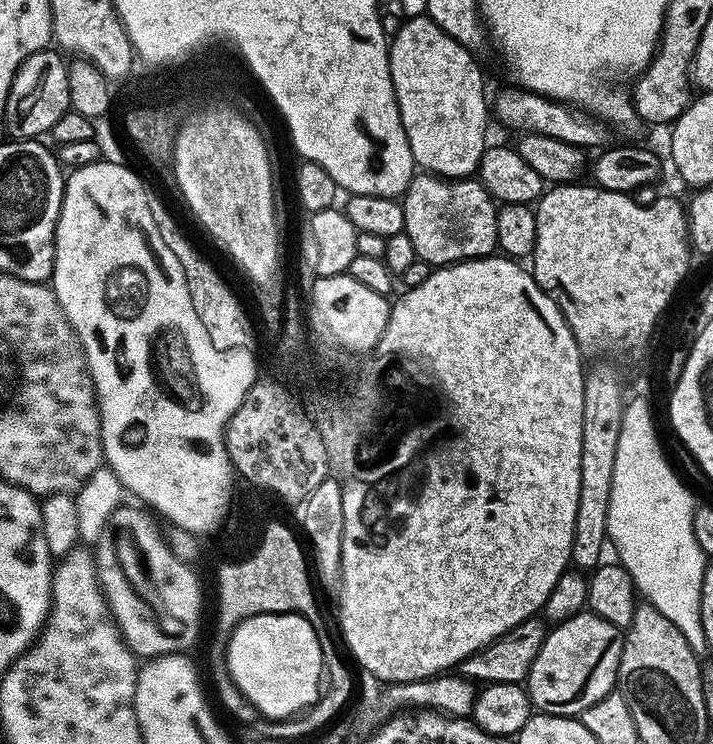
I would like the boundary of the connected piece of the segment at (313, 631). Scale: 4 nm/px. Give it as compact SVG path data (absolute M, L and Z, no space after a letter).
M283 612L282 614L258 614L254 618L246 618L240 625L233 628L232 635L226 640L226 655L228 658L228 673L232 675L233 682L238 686L238 690L242 690L242 694L246 694L246 698L256 708L257 713L261 717L267 718L269 721L286 720L295 717L297 714L309 709L316 703L322 691L322 677L324 671L324 648L320 644L321 633L315 626L307 620L305 616L299 616L297 612Z

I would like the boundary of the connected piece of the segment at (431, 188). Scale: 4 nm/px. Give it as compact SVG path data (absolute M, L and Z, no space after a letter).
M430 172L413 175L402 197L404 233L414 245L417 261L428 266L460 264L463 260L481 260L497 251L497 201L476 178L445 180Z

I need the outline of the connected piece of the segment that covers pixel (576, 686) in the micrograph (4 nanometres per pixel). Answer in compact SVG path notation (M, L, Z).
M587 610L553 628L545 635L534 666L530 666L528 697L537 713L576 718L617 687L624 638L621 629Z

